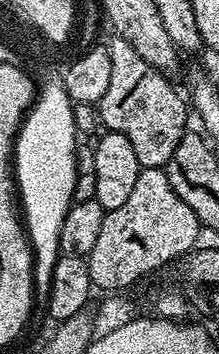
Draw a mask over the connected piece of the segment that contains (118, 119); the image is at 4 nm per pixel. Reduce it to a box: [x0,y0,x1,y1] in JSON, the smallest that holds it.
[97,38,188,169]

